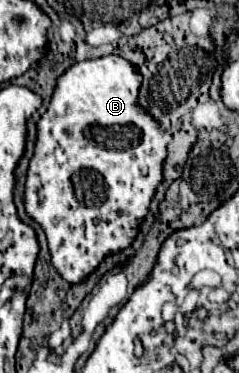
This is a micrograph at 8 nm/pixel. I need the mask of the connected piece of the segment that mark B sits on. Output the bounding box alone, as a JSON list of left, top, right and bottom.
[23,55,167,283]

